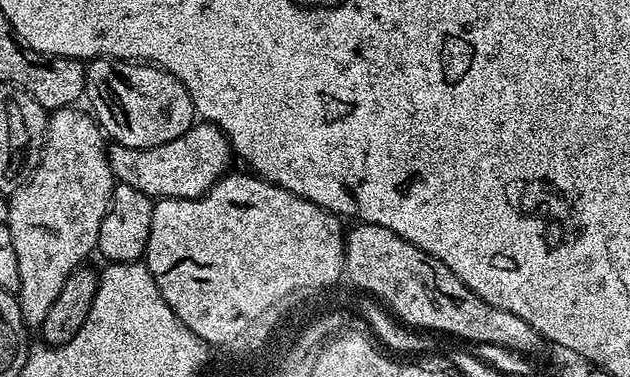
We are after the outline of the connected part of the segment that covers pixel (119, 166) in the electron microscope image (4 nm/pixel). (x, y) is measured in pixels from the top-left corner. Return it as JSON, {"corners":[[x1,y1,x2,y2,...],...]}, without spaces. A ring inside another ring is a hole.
{"corners":[[194,123,186,135,178,135,178,139,170,139,170,143,158,147,135,149,115,143,108,145,108,162,113,178,119,184,134,187,134,191,142,191,153,199,200,197,229,172,231,161,234,161,234,150,228,136,218,126,207,123]]}

